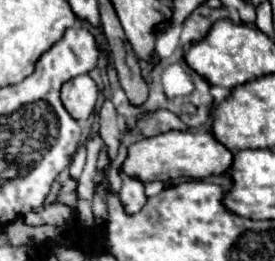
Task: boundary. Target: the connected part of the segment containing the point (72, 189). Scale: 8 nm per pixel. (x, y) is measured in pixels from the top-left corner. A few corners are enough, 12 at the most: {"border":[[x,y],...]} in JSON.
{"border":[[68,179],[58,191],[58,201],[76,207],[78,181]]}

